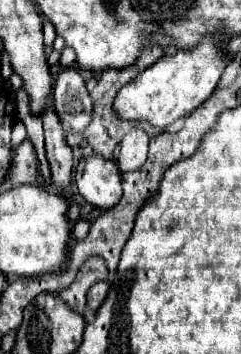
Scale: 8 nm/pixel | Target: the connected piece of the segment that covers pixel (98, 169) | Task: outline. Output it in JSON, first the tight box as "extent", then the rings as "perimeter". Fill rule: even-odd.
{"extent":[76,155,122,209],"perimeter":[[[100,155],[82,157],[76,167],[76,185],[80,195],[98,209],[112,209],[122,195],[122,179],[114,161]]]}

